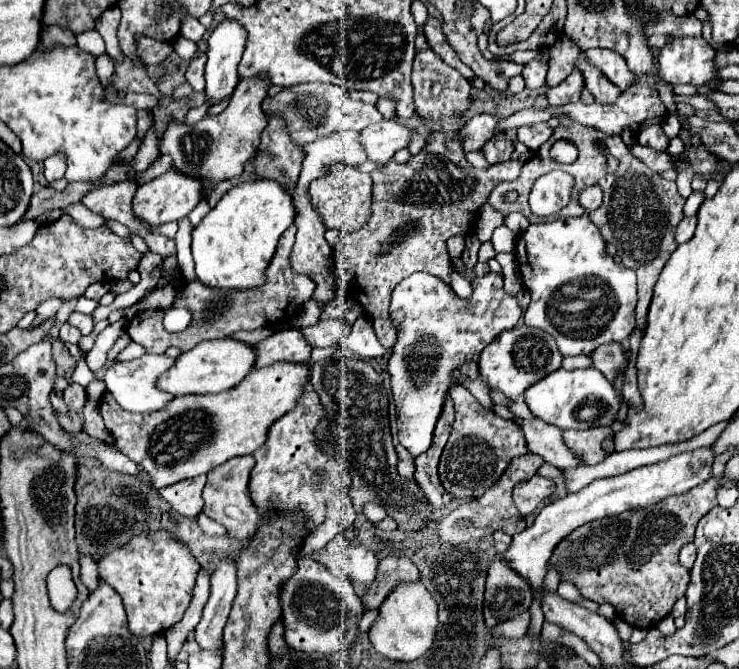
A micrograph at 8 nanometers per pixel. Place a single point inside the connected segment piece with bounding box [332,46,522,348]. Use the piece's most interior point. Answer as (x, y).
(417, 206)

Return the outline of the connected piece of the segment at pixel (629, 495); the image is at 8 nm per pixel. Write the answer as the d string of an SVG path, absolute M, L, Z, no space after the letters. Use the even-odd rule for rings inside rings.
M698 448L694 452L686 452L686 454L678 454L672 456L668 460L650 464L650 466L640 466L636 470L630 470L626 474L620 476L612 476L612 478L598 478L594 482L590 482L588 486L584 486L578 492L572 492L564 498L554 500L552 504L544 506L542 512L538 514L538 518L534 520L532 526L528 526L524 532L514 536L512 546L508 548L504 560L524 578L530 580L530 584L534 586L534 594L538 594L542 580L546 576L546 562L554 550L554 546L568 536L574 528L604 518L604 516L612 516L612 514L620 514L624 510L630 508L644 508L644 506L654 506L656 502L674 496L674 494L684 494L690 488L706 482L710 478L710 466L714 462L714 454L708 448Z

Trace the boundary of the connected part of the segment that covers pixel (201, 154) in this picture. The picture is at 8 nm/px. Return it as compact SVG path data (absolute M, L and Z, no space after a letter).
M240 78L230 96L228 108L224 108L216 118L204 118L194 126L172 122L164 132L160 150L172 156L174 166L180 172L206 178L210 188L220 180L238 178L244 172L244 164L256 156L260 134L266 128L268 116L262 110L262 102L268 96L268 88L268 82L260 82L260 78L250 78L248 82Z

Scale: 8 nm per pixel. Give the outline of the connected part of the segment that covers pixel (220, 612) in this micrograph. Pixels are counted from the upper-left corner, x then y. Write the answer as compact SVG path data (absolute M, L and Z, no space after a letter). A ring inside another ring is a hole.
M222 556L212 572L210 598L204 606L202 620L196 626L196 642L200 648L220 648L222 630L226 626L232 600L236 598L236 562L230 556Z

